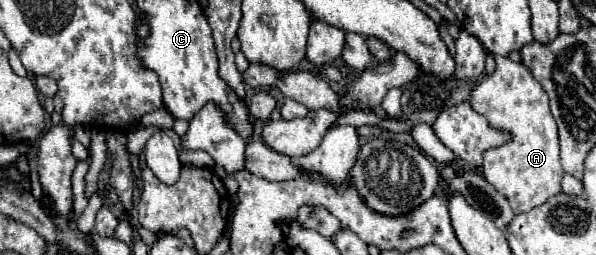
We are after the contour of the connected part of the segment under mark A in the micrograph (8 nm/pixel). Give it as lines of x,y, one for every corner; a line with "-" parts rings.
493,54
493,58
497,64
495,72
491,76
485,76
481,84
475,86
475,90
469,96
469,104
477,114
487,118
491,128
509,134
509,140
503,146
489,148
483,152
481,168
483,168
485,180
489,180
489,184
493,184
509,200
513,212
519,214
541,206
545,200
549,200
549,196
555,196
557,192
561,192
563,168
559,162
559,136
557,136
557,124
549,110
547,92
541,88
541,84
537,84
537,80
533,80
531,72
521,62
511,62
505,56

